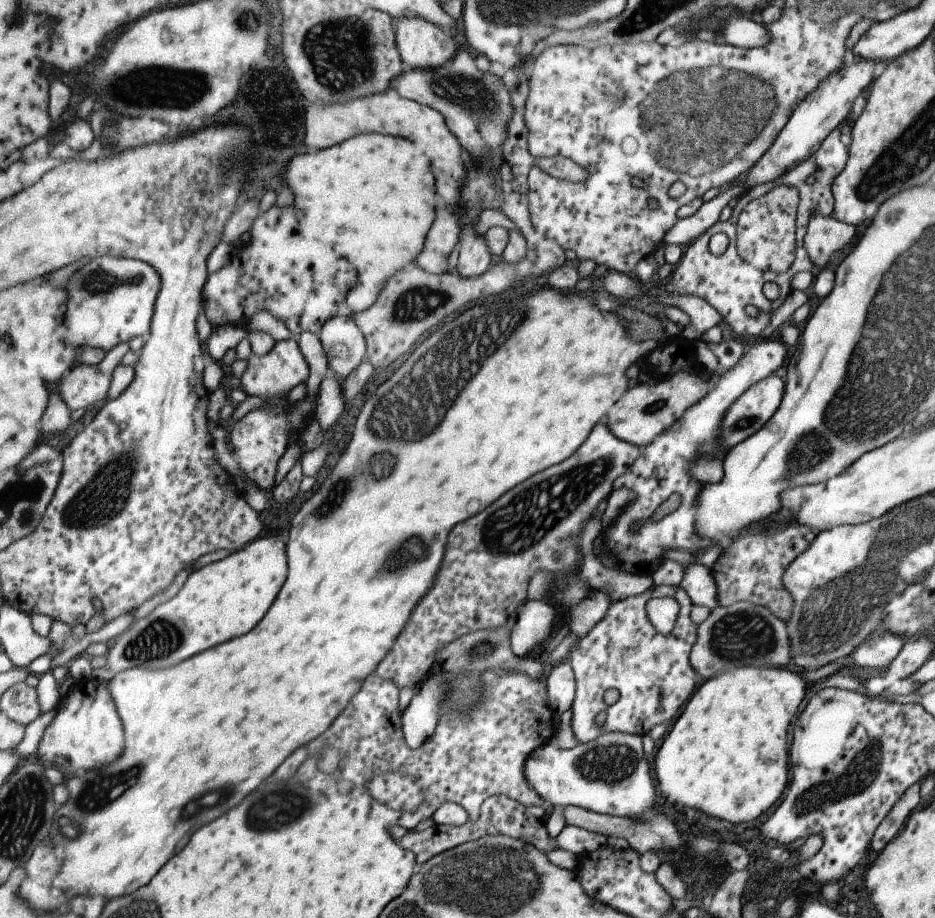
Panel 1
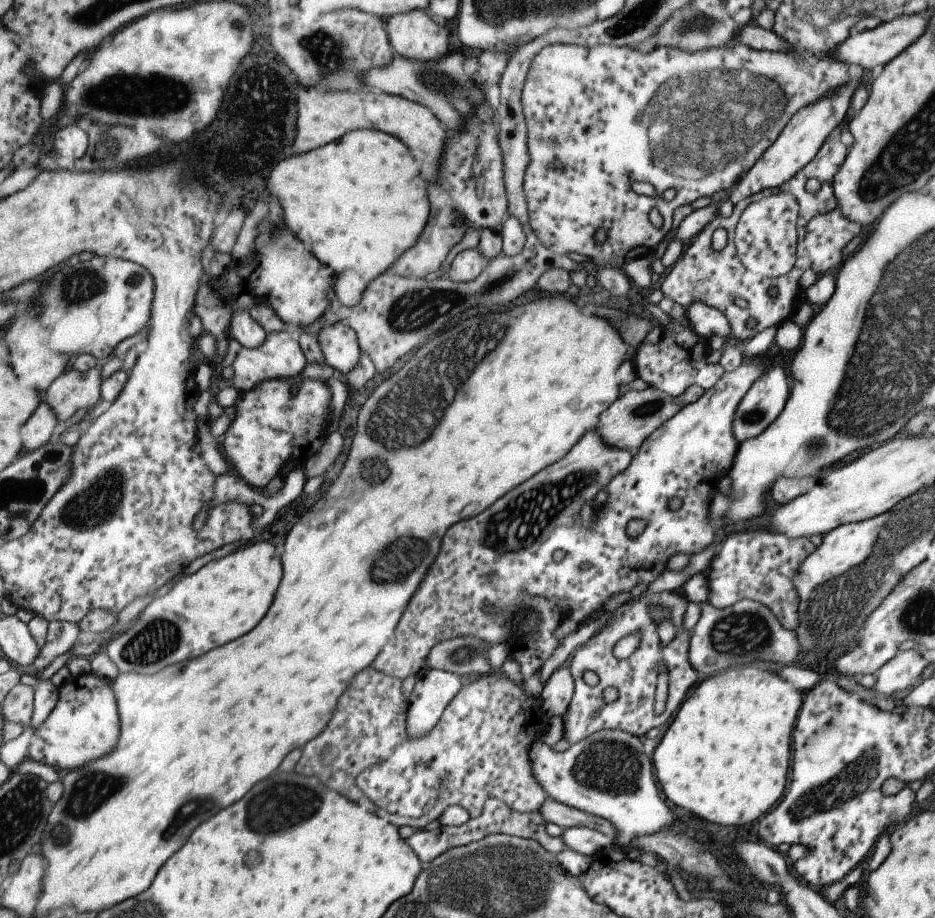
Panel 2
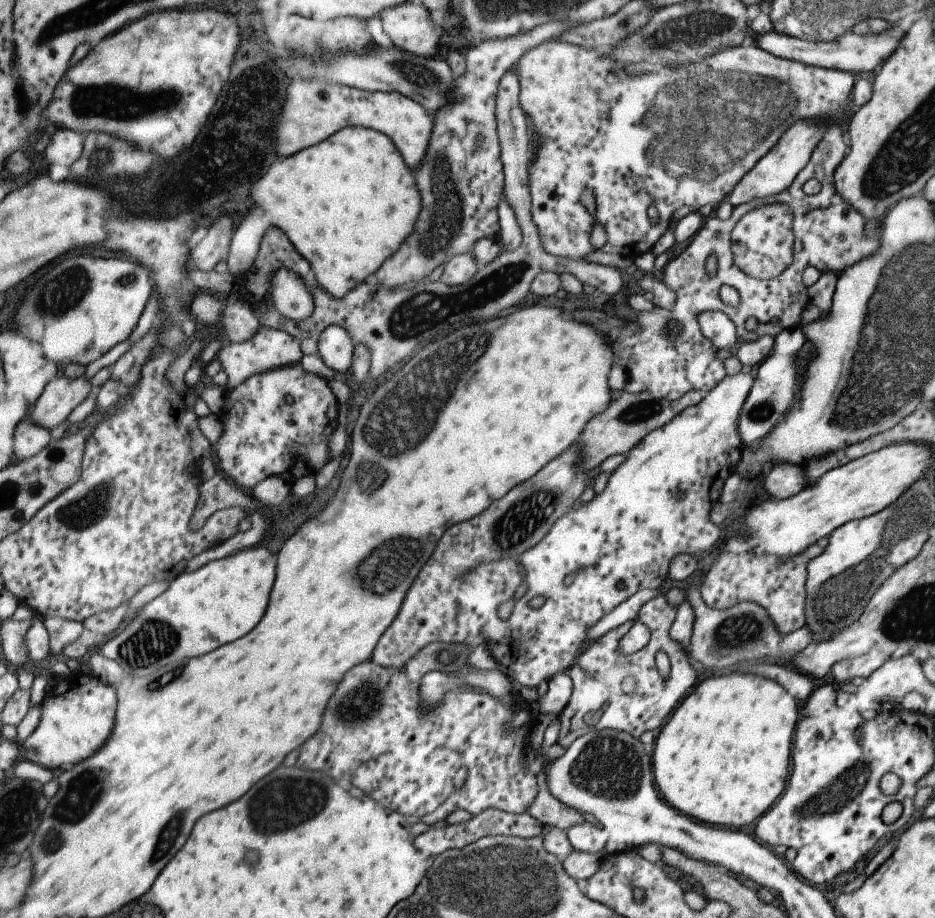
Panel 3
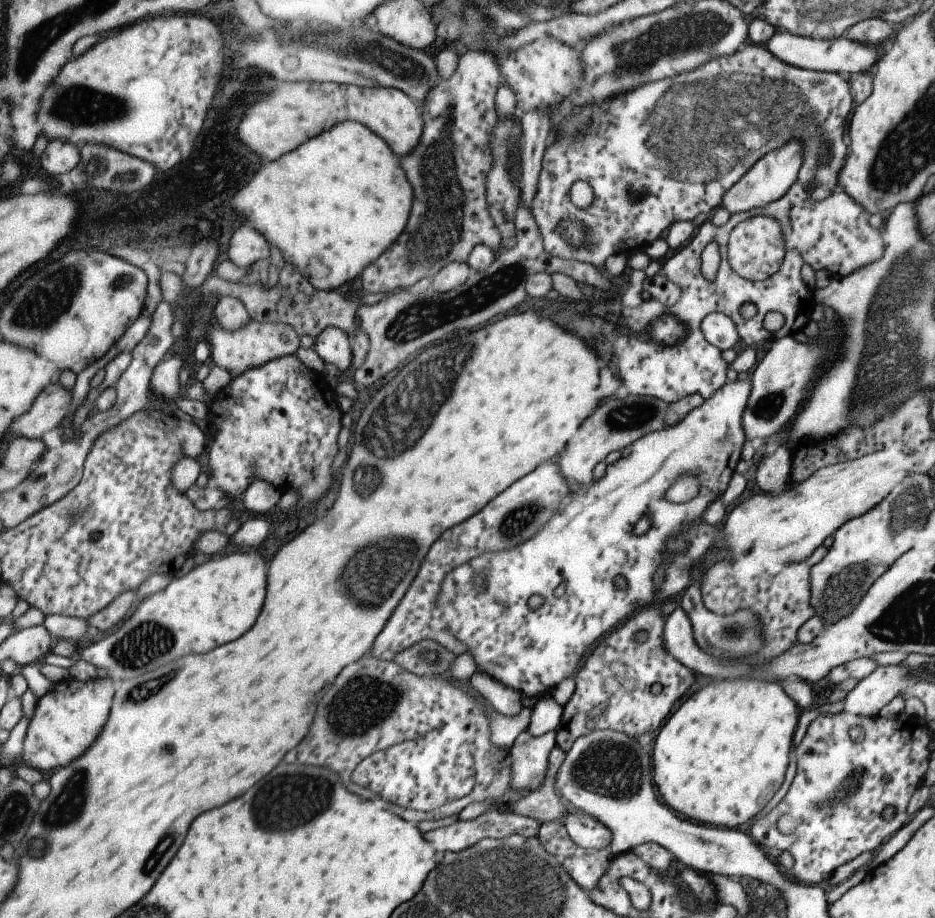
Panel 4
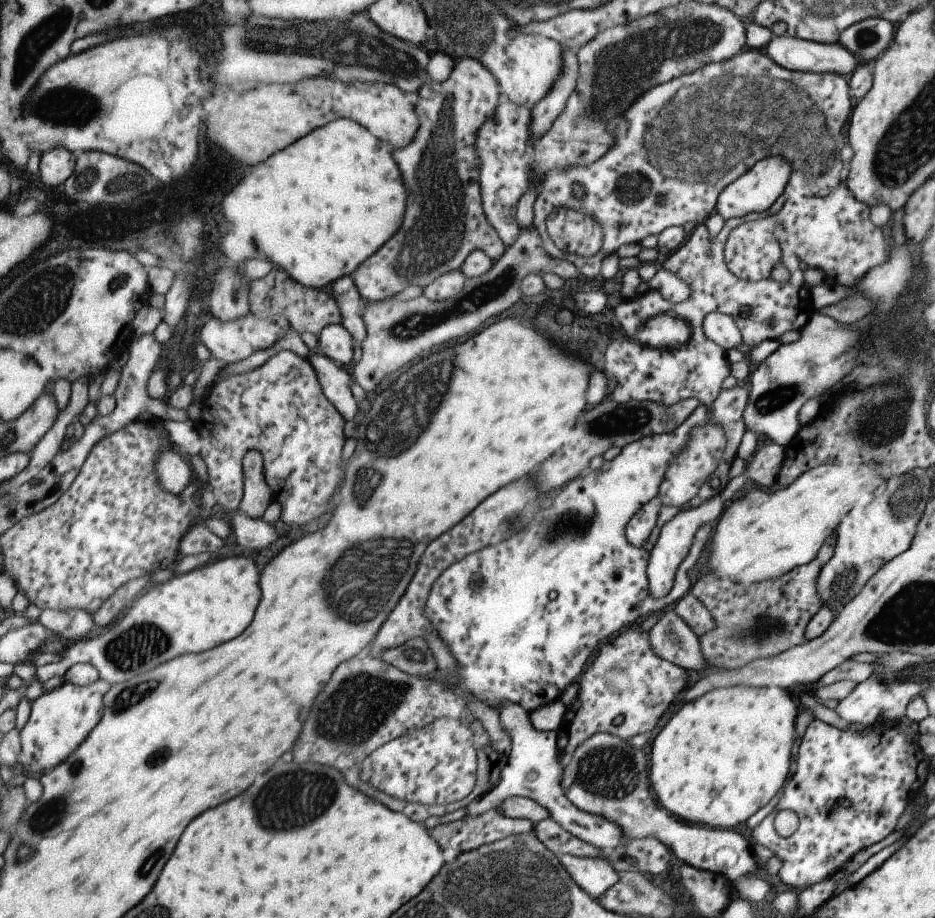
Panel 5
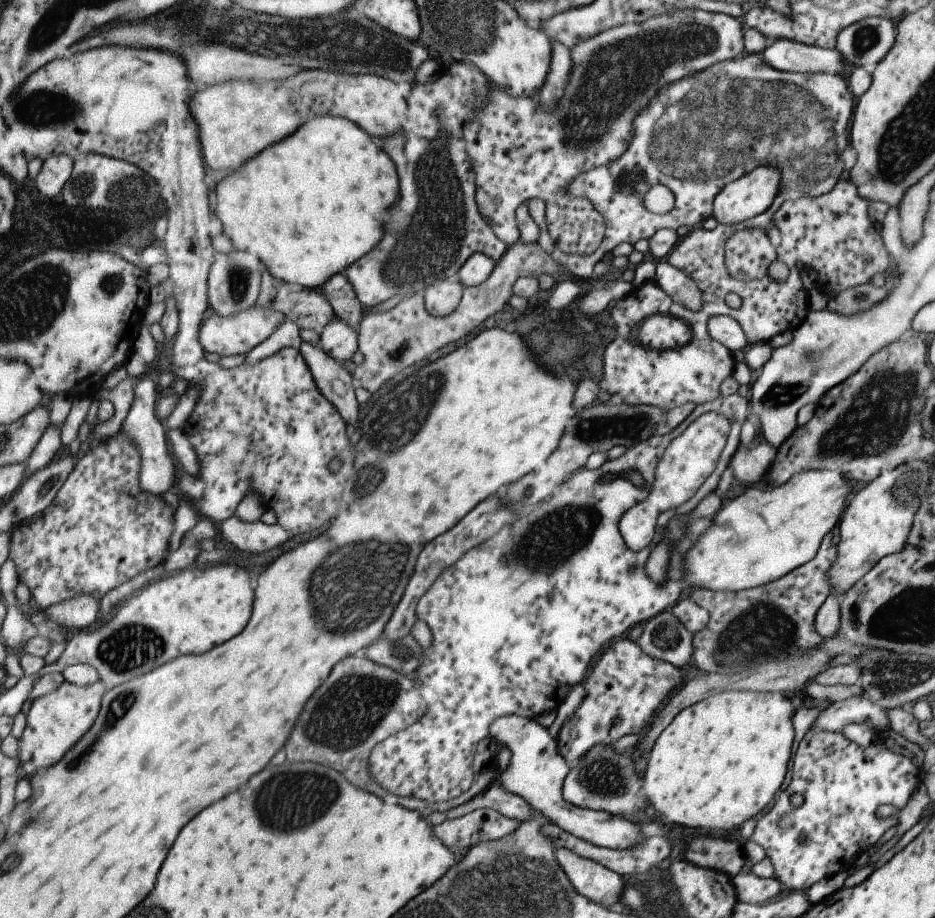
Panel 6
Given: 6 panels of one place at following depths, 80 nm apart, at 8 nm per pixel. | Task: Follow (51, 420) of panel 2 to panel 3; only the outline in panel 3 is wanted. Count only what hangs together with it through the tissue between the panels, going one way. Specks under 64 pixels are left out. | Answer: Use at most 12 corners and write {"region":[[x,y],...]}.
{"region":[[27,416],[16,426],[15,462],[38,455],[50,430]]}

